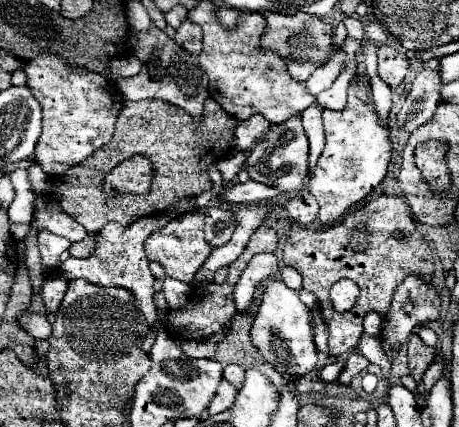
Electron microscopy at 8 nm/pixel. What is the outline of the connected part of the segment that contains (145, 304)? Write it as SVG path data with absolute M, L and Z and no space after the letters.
M150 215L150 217L142 217L138 219L134 225L120 225L120 223L108 223L100 229L100 233L96 233L96 251L92 257L88 259L66 259L60 265L60 273L66 279L86 279L98 287L124 287L128 291L132 291L132 295L136 297L136 303L140 307L140 311L144 313L146 321L150 325L156 323L156 307L154 307L154 277L148 269L148 259L144 253L144 239L154 233L154 229L164 227L170 221L168 215Z

